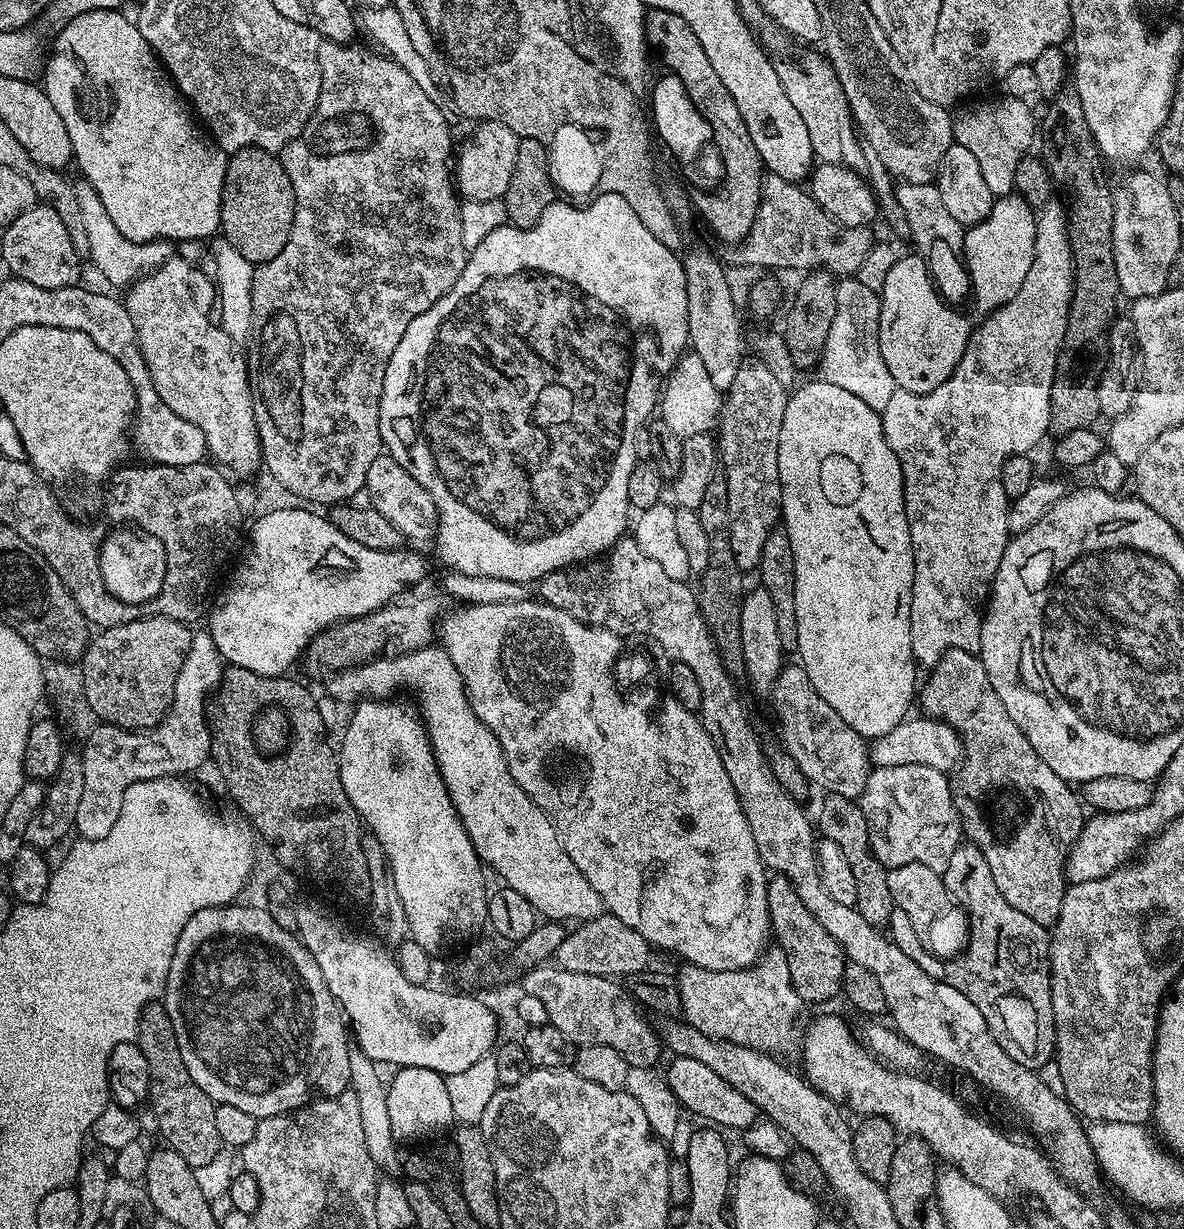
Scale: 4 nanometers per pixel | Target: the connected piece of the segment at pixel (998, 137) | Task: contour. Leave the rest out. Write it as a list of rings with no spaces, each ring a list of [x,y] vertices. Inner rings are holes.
[[[997,95],[997,100],[980,100],[977,104],[969,103],[967,106],[960,106],[955,109],[952,116],[952,139],[957,144],[966,146],[974,158],[978,158],[978,167],[982,170],[982,178],[986,186],[990,186],[993,197],[1007,196],[1014,189],[1014,170],[1018,170],[1018,162],[1022,162],[1024,156],[1029,155],[1032,139],[1038,136],[1038,120],[1032,117],[1029,101],[1019,100],[1013,96]]]

